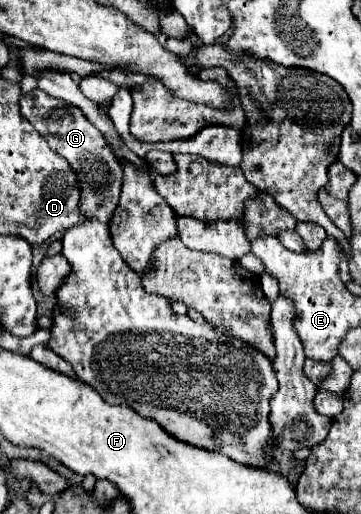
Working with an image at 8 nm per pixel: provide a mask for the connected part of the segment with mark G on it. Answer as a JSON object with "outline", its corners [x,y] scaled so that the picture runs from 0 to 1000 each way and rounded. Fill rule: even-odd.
{"outline":[[[97,171],[80,183],[58,183],[53,210],[58,210],[58,222],[97,245],[97,253],[136,276],[136,284],[169,307],[180,307],[197,319],[202,335],[213,339],[219,366],[224,366],[224,389],[219,389],[224,416],[235,424],[269,424],[274,432],[296,436],[330,393],[335,354],[341,354],[341,319],[313,300],[291,265],[269,257],[269,249],[224,222],[213,206],[169,198],[108,171]]]}

